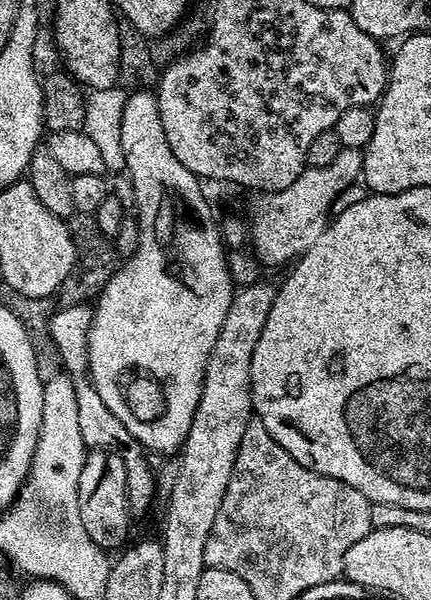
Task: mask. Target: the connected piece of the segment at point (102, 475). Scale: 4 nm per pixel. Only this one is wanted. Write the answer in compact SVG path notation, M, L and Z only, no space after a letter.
M109 450L85 453L82 476L78 476L78 516L82 516L82 528L86 528L90 540L105 552L119 551L129 541L130 511L126 496L126 464L122 464L122 456Z

